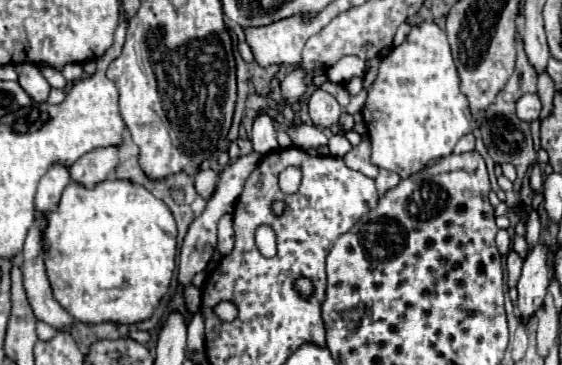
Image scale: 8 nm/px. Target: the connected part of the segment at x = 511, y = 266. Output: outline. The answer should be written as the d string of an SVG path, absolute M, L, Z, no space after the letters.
M510 249L510 253L508 253L508 259L506 259L506 271L508 271L508 287L516 287L516 283L518 283L518 277L520 277L520 273L522 273L522 263L524 263L524 259L514 251L514 249Z

